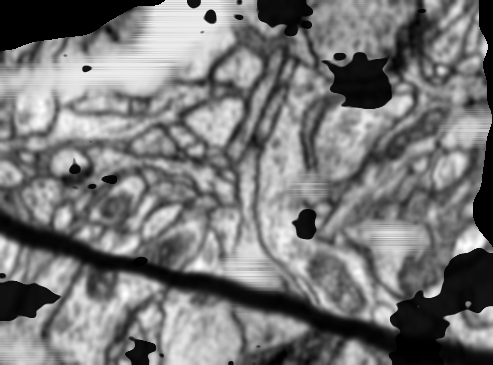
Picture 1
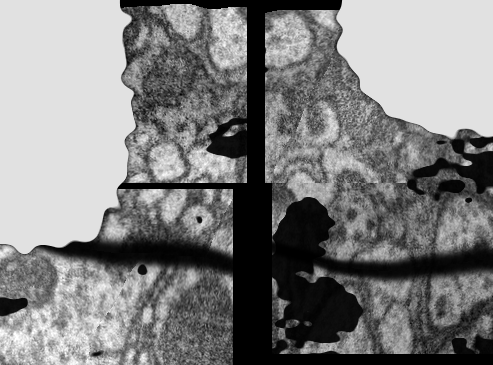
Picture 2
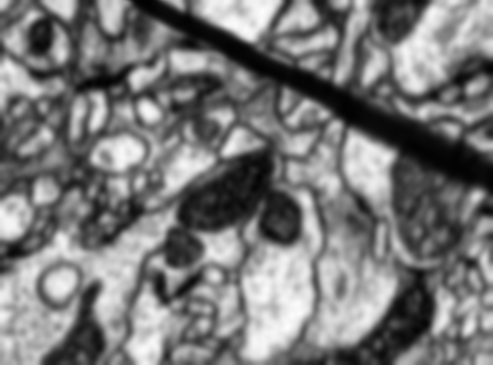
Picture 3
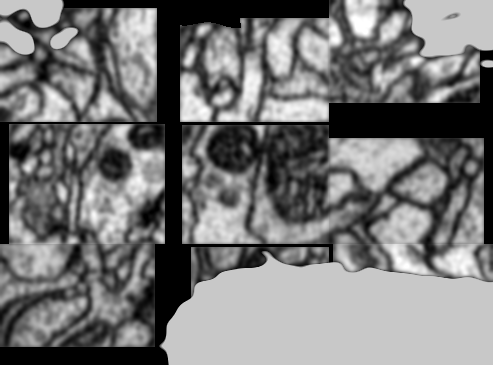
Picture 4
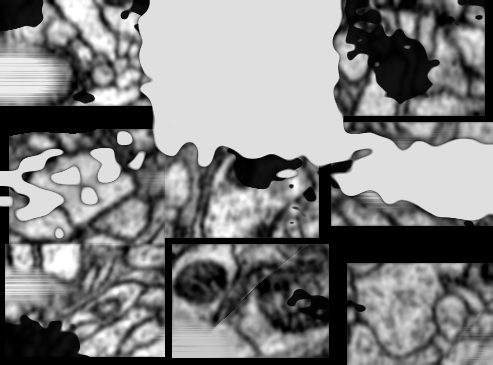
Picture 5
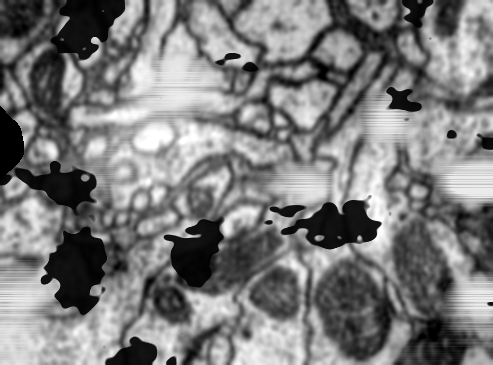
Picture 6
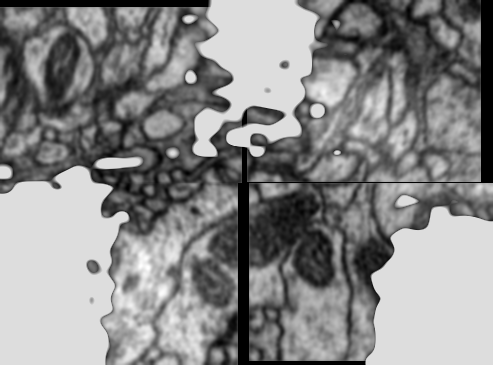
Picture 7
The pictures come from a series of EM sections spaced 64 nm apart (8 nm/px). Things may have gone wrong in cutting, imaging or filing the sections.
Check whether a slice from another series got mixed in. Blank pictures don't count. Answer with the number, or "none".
2

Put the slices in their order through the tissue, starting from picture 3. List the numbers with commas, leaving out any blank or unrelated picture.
3, 7, 6, 1, 4, 5

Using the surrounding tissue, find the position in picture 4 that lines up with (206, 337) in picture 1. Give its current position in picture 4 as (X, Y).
(233, 236)

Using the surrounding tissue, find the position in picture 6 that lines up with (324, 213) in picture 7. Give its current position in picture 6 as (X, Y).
(287, 248)

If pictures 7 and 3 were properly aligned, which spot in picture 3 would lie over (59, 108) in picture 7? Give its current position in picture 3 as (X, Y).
(51, 83)

